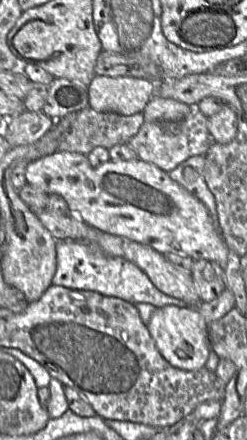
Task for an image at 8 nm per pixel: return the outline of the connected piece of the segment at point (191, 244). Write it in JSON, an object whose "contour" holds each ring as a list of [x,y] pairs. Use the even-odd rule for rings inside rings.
{"contour":[[[56,152],[30,163],[25,171],[28,185],[46,194],[58,194],[67,202],[69,212],[91,228],[146,245],[161,254],[179,252],[191,259],[218,263],[222,269],[229,261],[230,250],[217,227],[213,224],[206,206],[192,193],[173,181],[167,172],[140,159],[111,161],[94,168],[86,155]]]}

